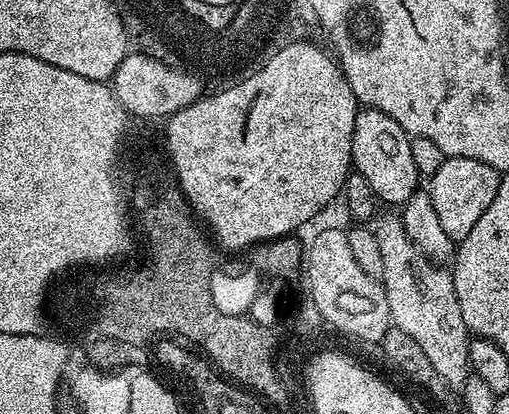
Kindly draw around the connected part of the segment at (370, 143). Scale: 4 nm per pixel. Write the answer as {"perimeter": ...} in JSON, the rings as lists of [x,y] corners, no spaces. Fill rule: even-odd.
{"perimeter":[[[371,108],[357,109],[352,137],[352,164],[355,173],[366,176],[366,184],[370,184],[373,194],[381,203],[402,204],[410,200],[410,196],[421,185],[422,175],[418,168],[414,168],[411,143],[412,138],[398,124],[398,120],[390,120],[386,112]]]}

